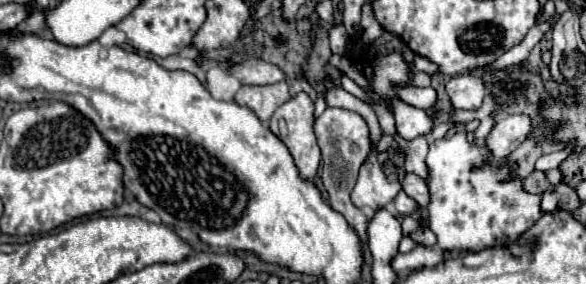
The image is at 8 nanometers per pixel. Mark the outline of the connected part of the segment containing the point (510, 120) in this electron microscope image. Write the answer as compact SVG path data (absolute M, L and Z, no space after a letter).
M506 115L500 119L486 137L488 161L498 165L504 161L522 141L526 141L530 131L530 117L528 115Z

